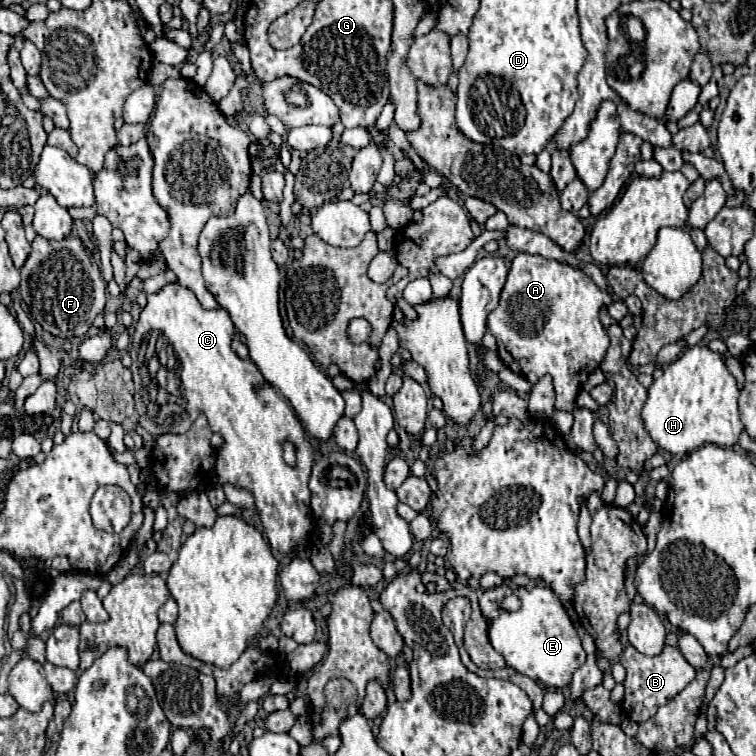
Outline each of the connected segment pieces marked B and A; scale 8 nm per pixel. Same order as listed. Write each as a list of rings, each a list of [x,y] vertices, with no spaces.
[[[627,645],[619,657],[621,665],[627,671],[627,677],[623,681],[625,685],[625,699],[623,699],[623,713],[635,721],[635,723],[643,723],[647,719],[651,719],[655,715],[655,711],[665,705],[667,701],[671,701],[677,693],[681,693],[693,679],[695,679],[695,669],[687,663],[687,659],[681,655],[681,651],[677,647],[669,647],[665,645],[661,655],[655,657],[647,657],[643,653],[639,653],[633,645]]]
[[[519,253],[511,263],[499,305],[487,317],[487,327],[497,339],[497,353],[501,361],[511,367],[513,373],[525,377],[531,385],[535,385],[543,375],[551,375],[557,393],[555,407],[573,411],[581,385],[601,365],[609,347],[609,335],[599,321],[601,305],[611,305],[611,297],[603,293],[583,271],[541,255]]]

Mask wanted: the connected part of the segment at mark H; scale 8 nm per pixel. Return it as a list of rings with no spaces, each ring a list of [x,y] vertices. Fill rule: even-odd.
[[[707,345],[687,347],[677,361],[669,363],[663,377],[649,387],[649,399],[643,407],[643,421],[653,441],[671,455],[687,455],[693,449],[715,443],[733,447],[739,441],[743,423],[737,409],[739,387],[729,373],[723,357]]]

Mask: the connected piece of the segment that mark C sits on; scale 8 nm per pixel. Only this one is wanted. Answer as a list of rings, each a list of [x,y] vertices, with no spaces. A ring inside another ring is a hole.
[[[169,283],[163,291],[155,293],[155,295],[147,295],[147,307],[141,311],[139,321],[135,323],[135,331],[133,331],[133,343],[131,343],[131,371],[133,371],[133,381],[135,381],[135,407],[139,413],[139,423],[153,435],[163,435],[163,433],[175,433],[181,435],[185,433],[191,423],[197,419],[199,413],[205,413],[209,427],[213,433],[219,433],[223,437],[223,447],[219,451],[219,463],[215,465],[215,473],[219,477],[219,483],[231,483],[237,489],[247,489],[249,493],[253,493],[255,497],[255,507],[261,515],[265,533],[269,537],[269,545],[273,549],[277,549],[279,553],[291,553],[293,549],[301,547],[301,545],[311,545],[313,543],[313,533],[317,531],[317,523],[313,519],[313,511],[309,507],[311,501],[311,491],[307,487],[309,475],[311,475],[311,465],[313,465],[313,447],[305,437],[305,429],[301,425],[301,421],[297,419],[293,407],[269,385],[265,383],[263,375],[259,373],[257,365],[253,361],[245,361],[239,359],[233,351],[231,351],[231,339],[233,339],[233,321],[229,317],[229,313],[225,309],[217,309],[217,311],[205,311],[201,309],[197,297],[181,287],[179,283]],[[159,331],[163,335],[167,335],[169,345],[175,349],[177,359],[179,359],[179,387],[185,399],[183,405],[183,415],[175,417],[175,421],[171,425],[157,425],[149,415],[147,415],[147,407],[143,403],[143,381],[139,375],[139,349],[143,345],[145,337],[155,337],[159,335]],[[283,443],[293,443],[295,453],[297,453],[297,461],[295,467],[287,465],[283,461]]]

